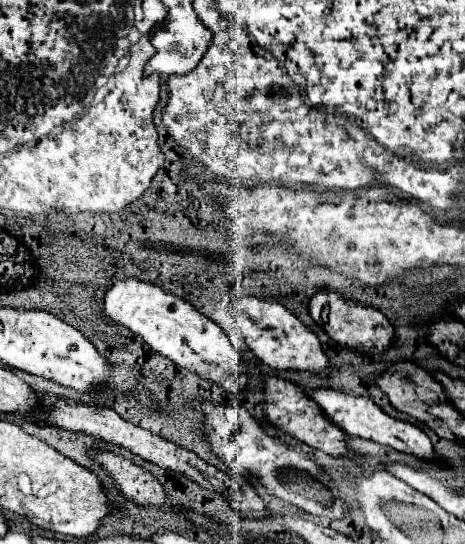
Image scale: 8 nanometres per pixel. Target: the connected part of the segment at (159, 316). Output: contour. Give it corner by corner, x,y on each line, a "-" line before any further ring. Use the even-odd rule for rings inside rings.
135,277
117,279
105,293
103,299
105,313
115,323
127,327
129,331
143,337
143,341
157,353
169,357
175,365
195,371
199,377
209,379
227,391
245,389
247,377
243,367
243,357
235,351
227,335
213,321
203,317
191,303
185,299
165,293
161,287
139,281
-
241,377
241,381
237,381

